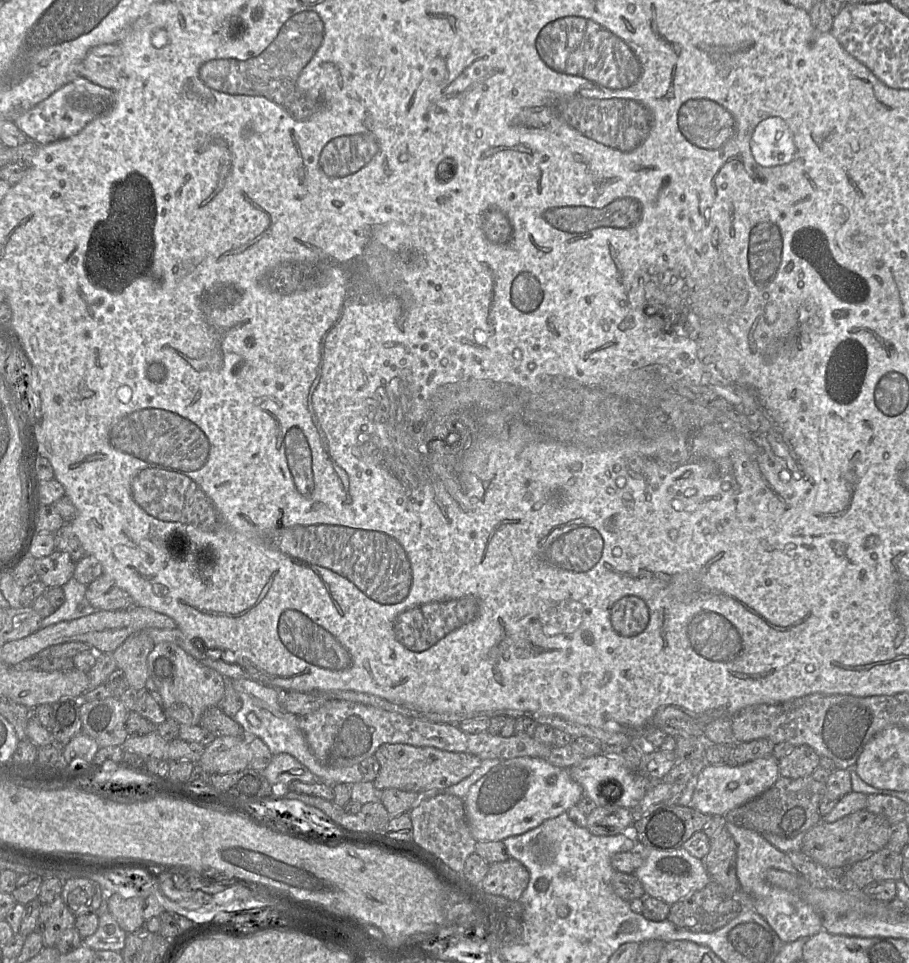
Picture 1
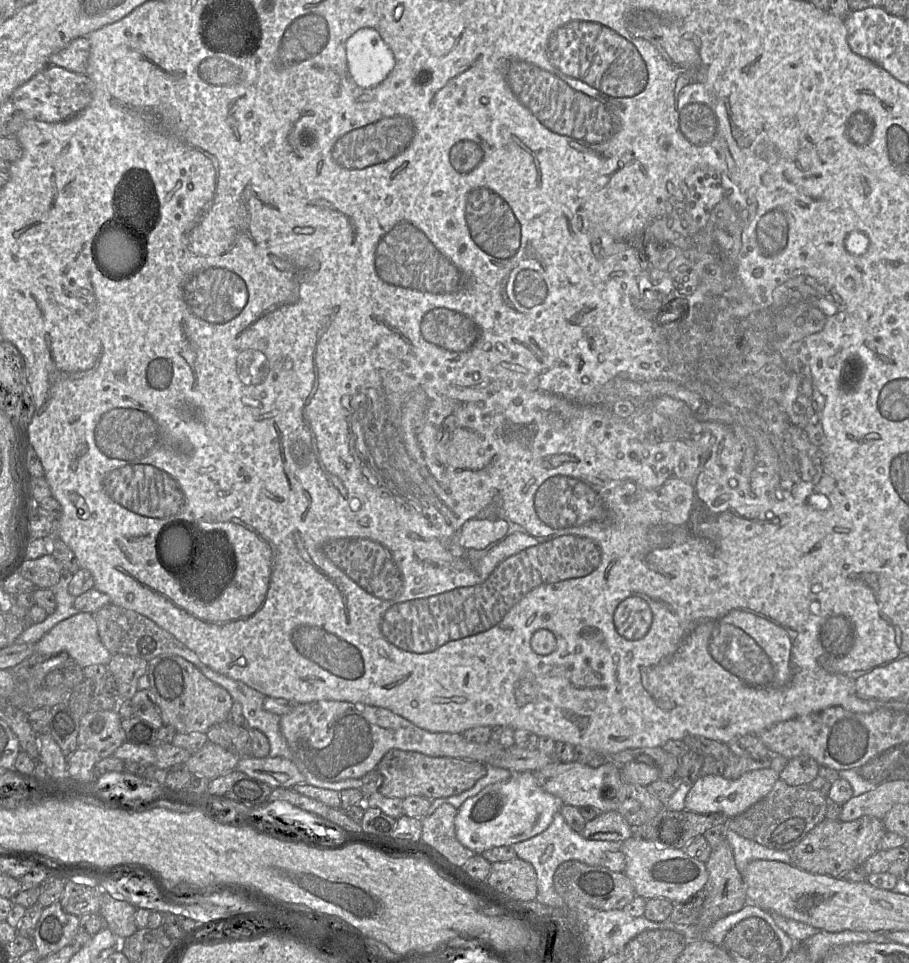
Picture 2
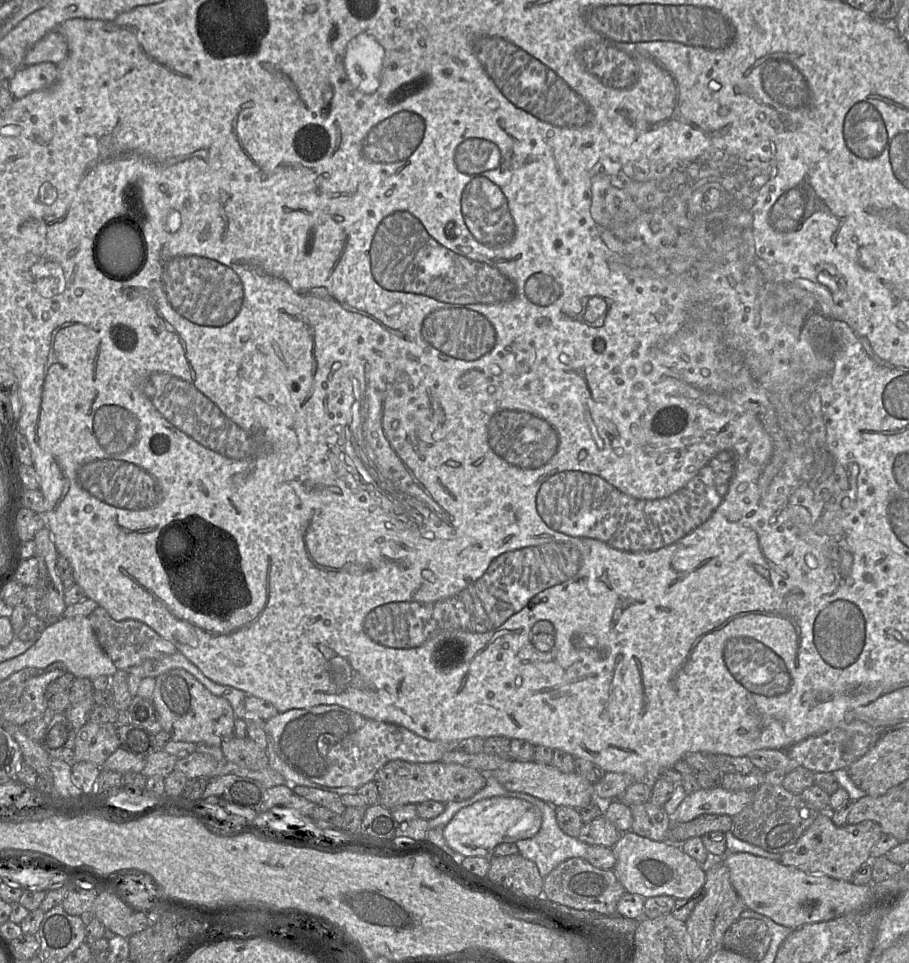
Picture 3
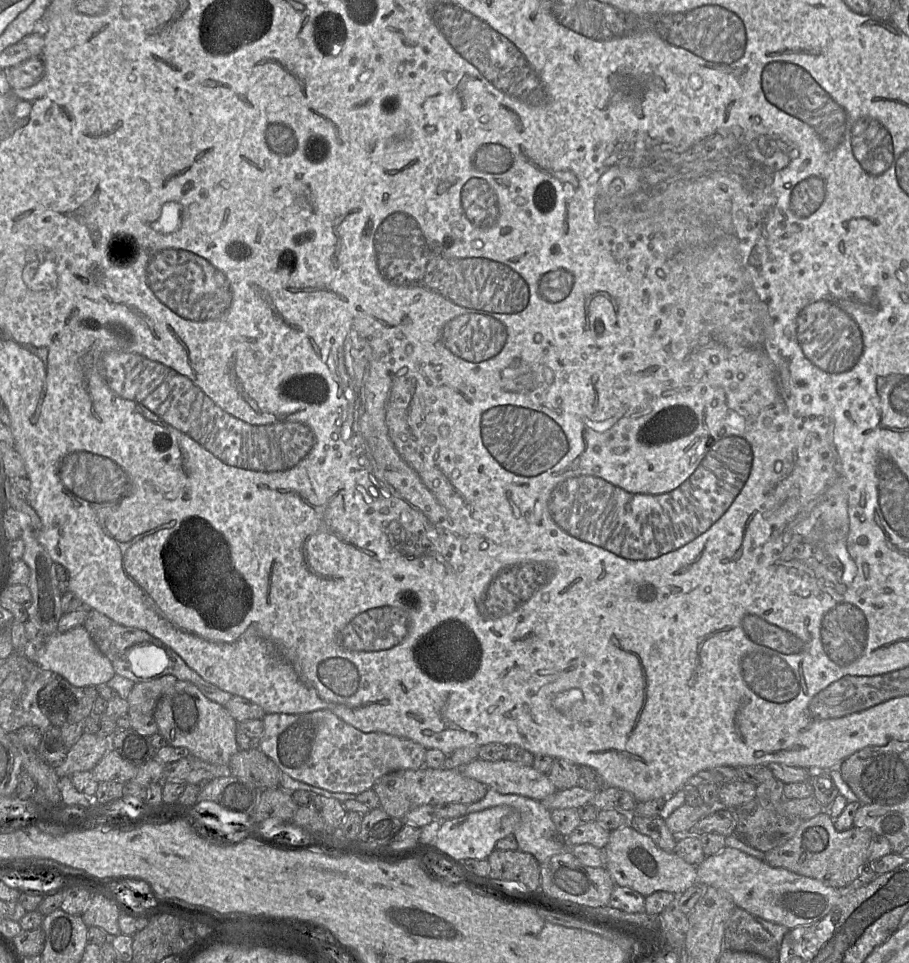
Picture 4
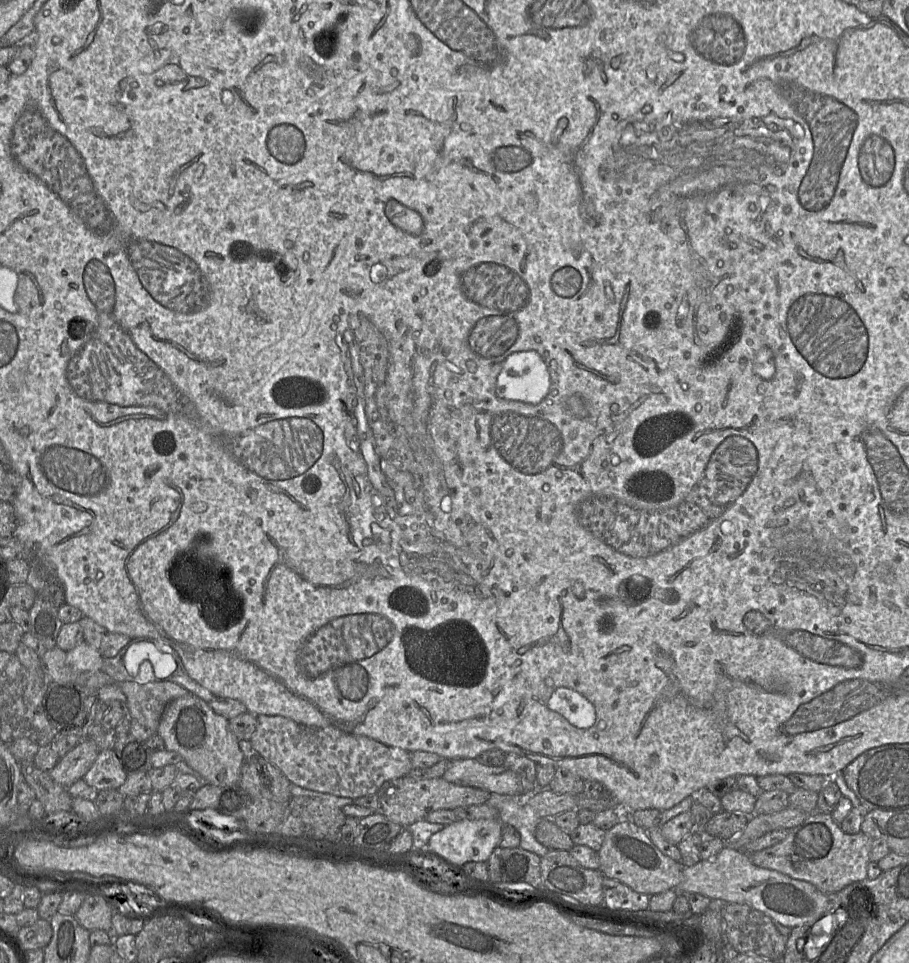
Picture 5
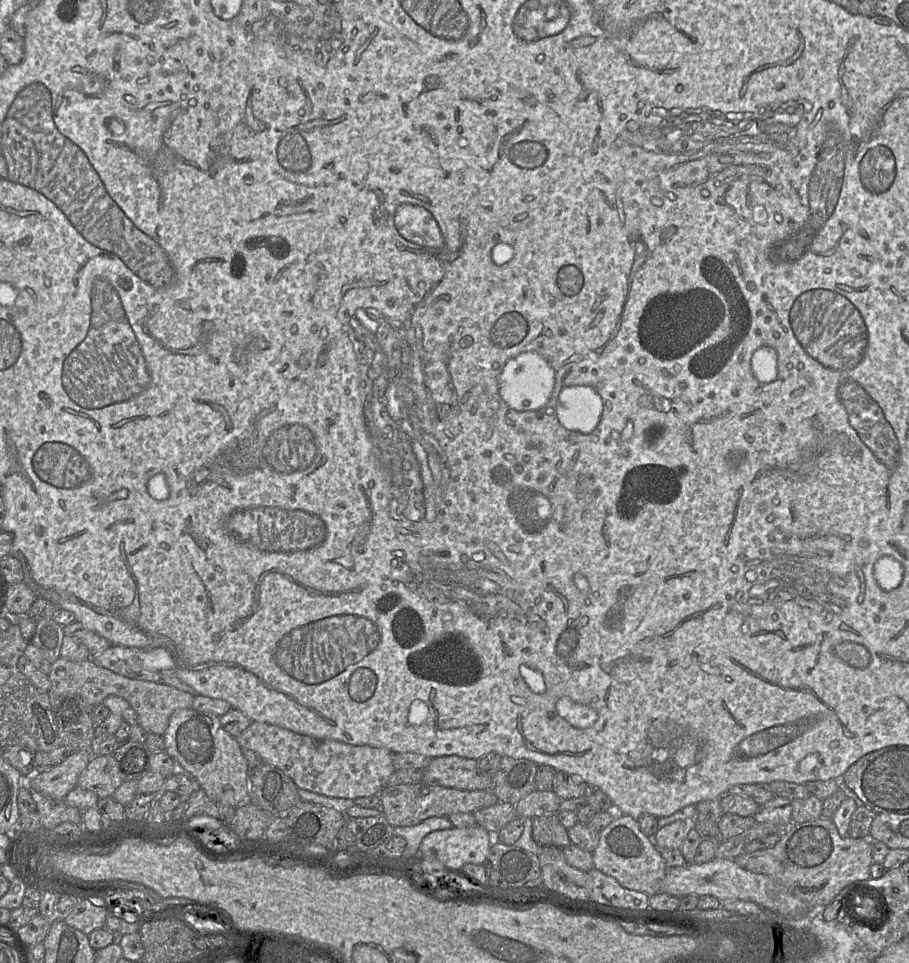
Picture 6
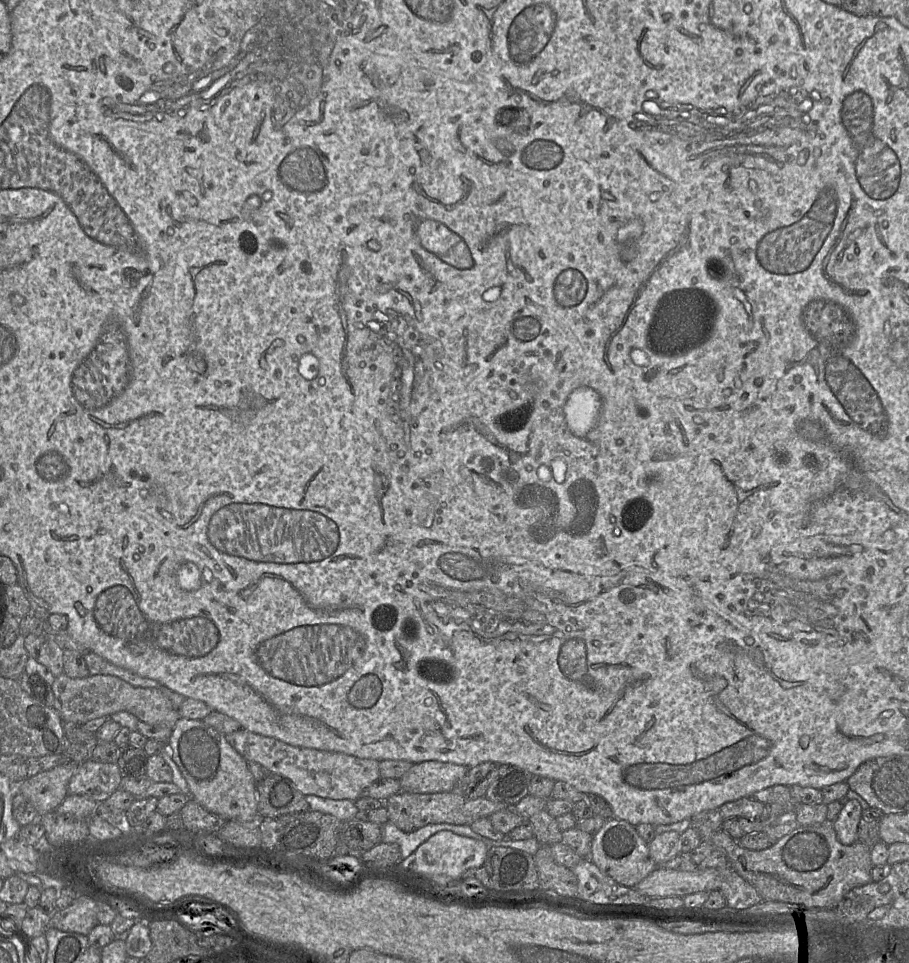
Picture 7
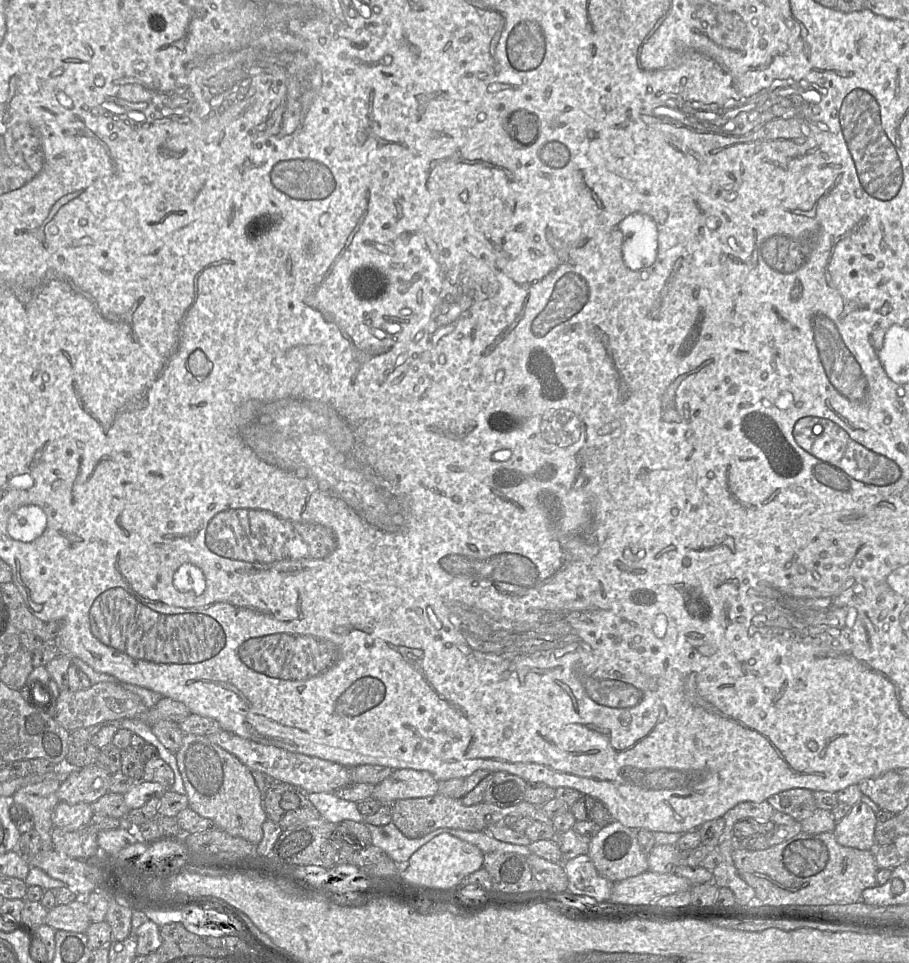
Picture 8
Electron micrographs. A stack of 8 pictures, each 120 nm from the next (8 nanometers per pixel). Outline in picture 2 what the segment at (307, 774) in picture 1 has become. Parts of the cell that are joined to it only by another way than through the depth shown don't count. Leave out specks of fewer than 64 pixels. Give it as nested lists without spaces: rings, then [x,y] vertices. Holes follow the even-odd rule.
[[[243,756],[234,770],[257,778],[273,788],[291,788],[296,784],[305,783],[305,777],[295,763],[283,757]]]

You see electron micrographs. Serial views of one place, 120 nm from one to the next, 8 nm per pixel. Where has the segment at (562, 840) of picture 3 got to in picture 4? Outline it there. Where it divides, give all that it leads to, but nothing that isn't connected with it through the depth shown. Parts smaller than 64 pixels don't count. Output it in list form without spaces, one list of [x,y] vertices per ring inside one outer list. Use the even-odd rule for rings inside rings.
[[[488,788],[486,795],[481,800],[467,805],[467,807],[470,813],[498,805],[508,805],[519,811],[521,822],[513,833],[518,842],[518,849],[532,854],[540,864],[552,856],[568,850],[568,838],[562,837],[563,835],[558,832],[552,820],[551,811],[540,801],[519,794],[502,794],[492,788]]]

